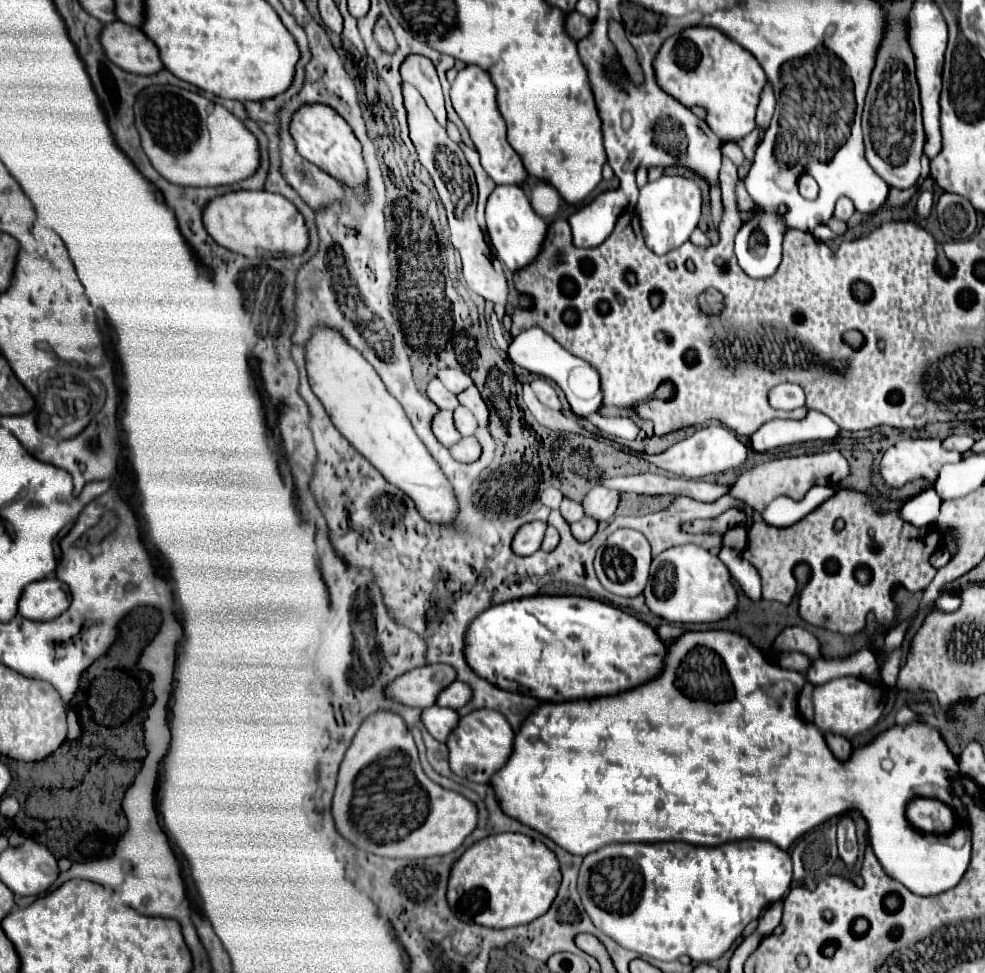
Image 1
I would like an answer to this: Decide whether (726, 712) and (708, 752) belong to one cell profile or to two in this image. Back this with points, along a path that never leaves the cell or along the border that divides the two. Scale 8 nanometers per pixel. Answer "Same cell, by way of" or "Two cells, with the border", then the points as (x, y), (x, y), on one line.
Same cell, by way of (717, 734)

